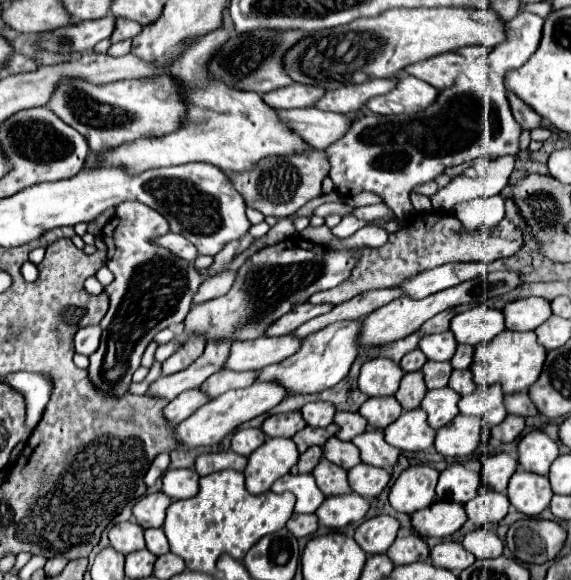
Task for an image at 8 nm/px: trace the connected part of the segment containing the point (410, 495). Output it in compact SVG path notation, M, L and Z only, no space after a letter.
M426 464L410 466L398 476L394 486L390 488L388 500L396 512L414 514L416 510L434 504L436 482L438 482L438 470Z

